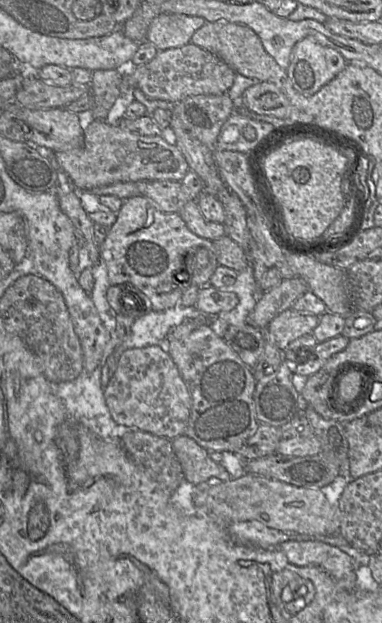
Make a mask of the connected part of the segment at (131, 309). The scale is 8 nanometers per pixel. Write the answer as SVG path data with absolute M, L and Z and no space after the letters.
M130 283L110 285L107 300L117 314L129 316L134 320L152 309L149 298Z

